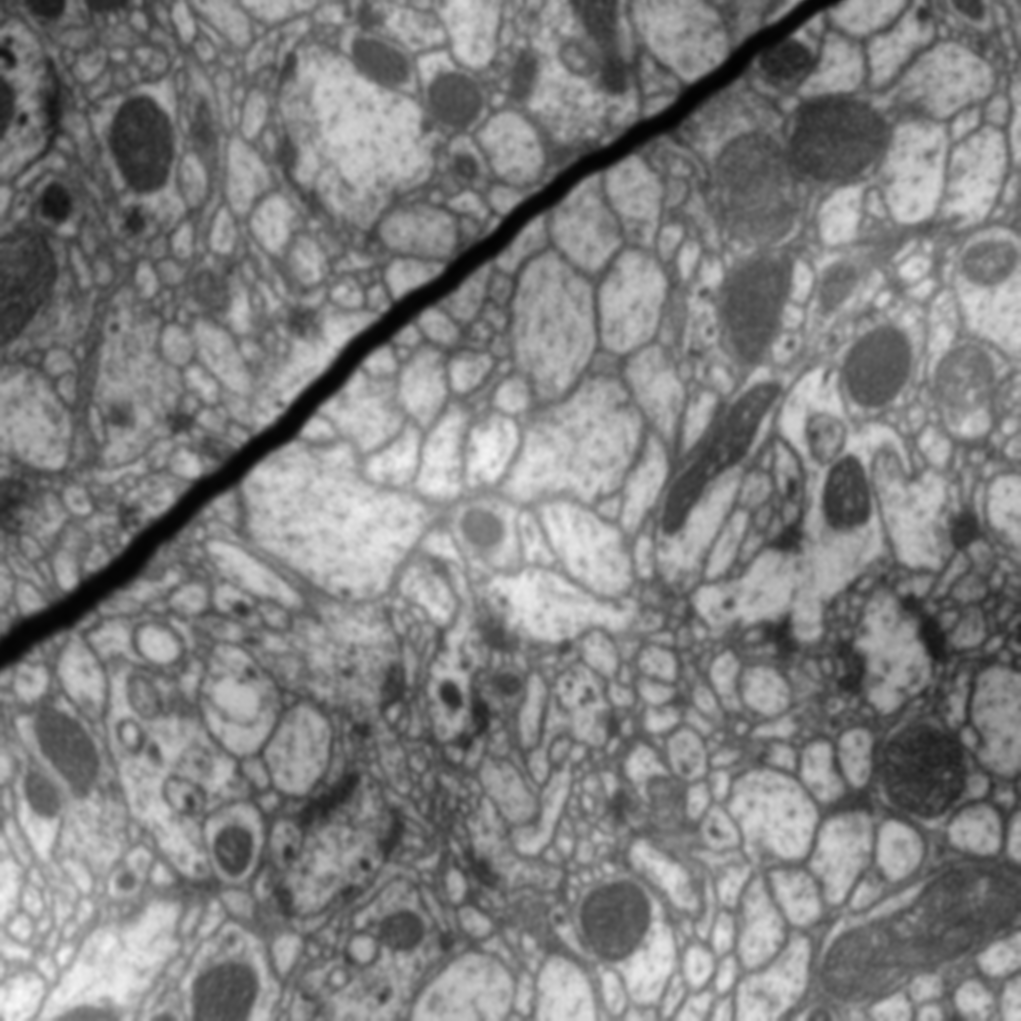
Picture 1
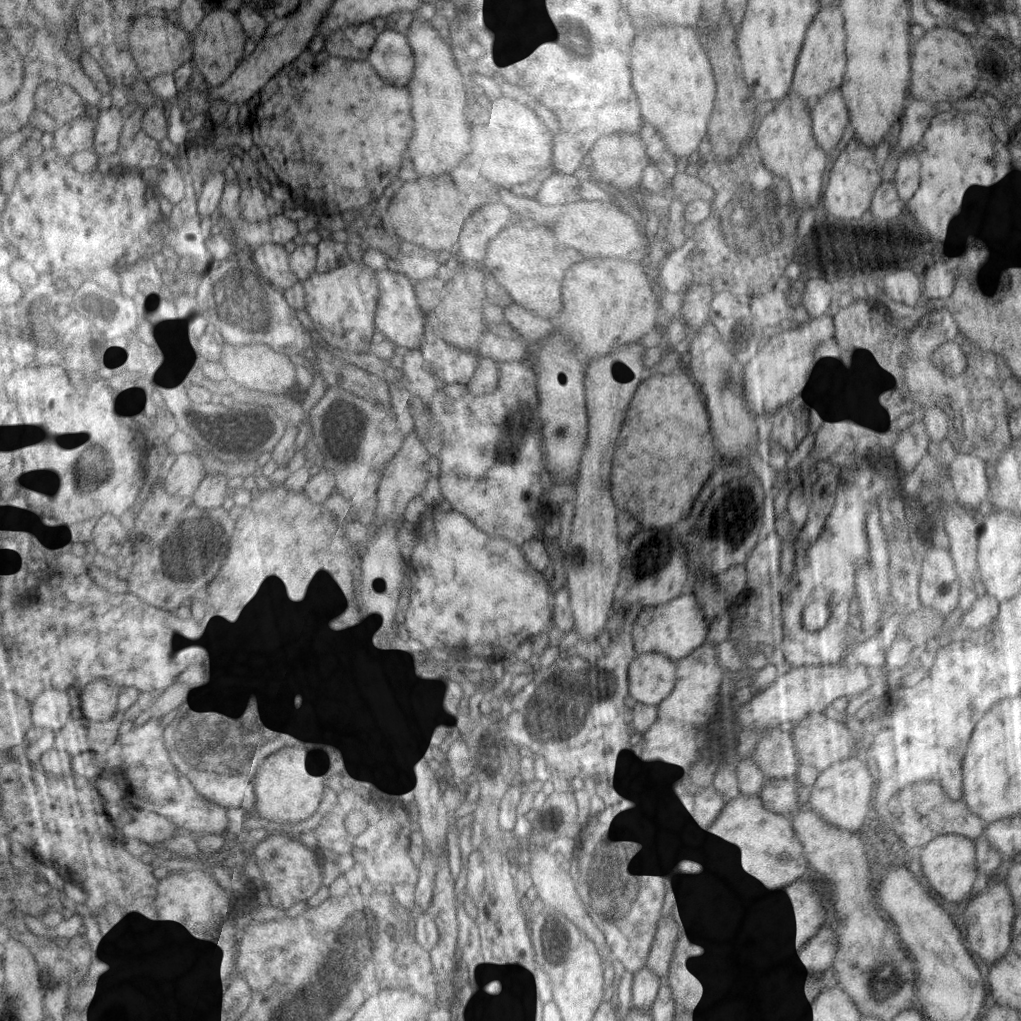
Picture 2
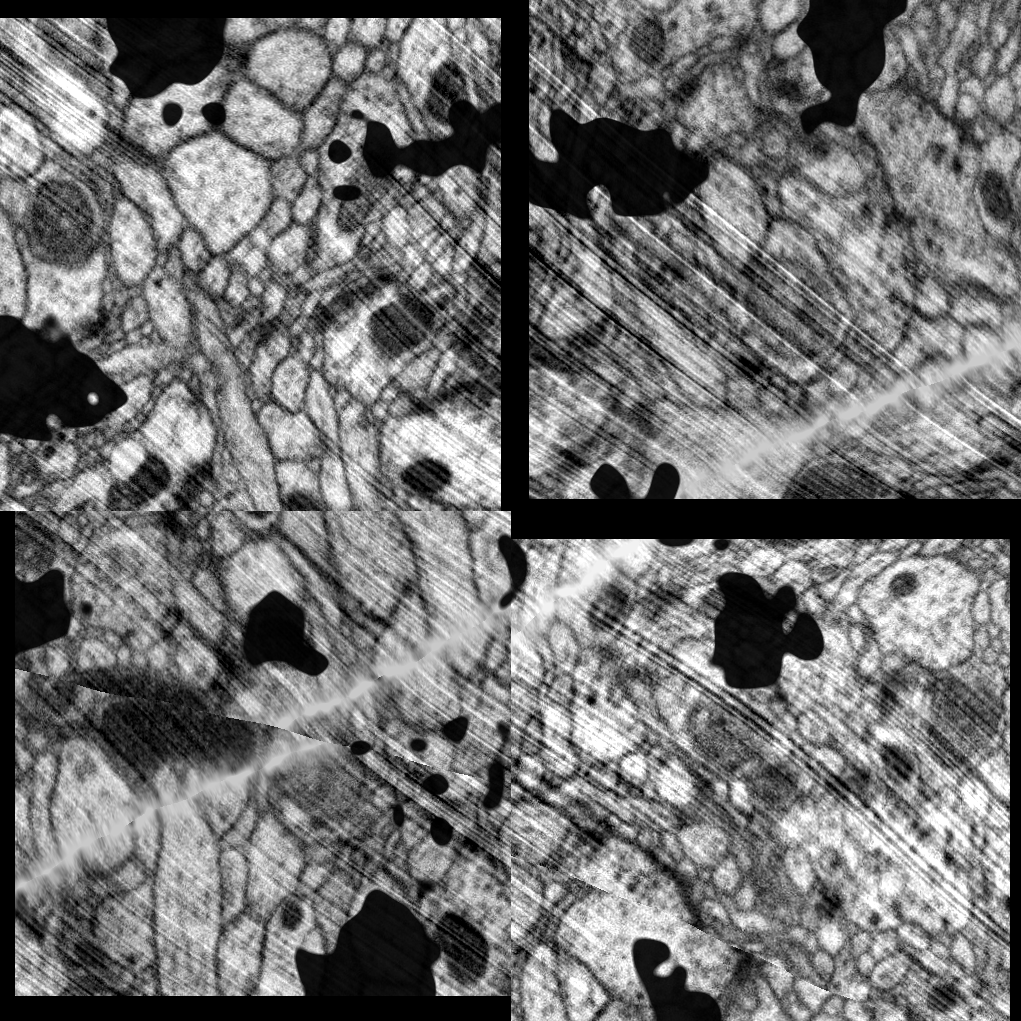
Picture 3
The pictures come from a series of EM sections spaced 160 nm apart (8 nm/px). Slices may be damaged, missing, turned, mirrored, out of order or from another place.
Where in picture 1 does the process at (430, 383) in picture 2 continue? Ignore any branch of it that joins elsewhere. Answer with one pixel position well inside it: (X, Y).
(377, 358)

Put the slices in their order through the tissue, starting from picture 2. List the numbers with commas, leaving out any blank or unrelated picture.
2, 3, 1

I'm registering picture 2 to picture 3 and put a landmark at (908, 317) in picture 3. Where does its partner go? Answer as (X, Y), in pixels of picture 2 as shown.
(110, 741)

